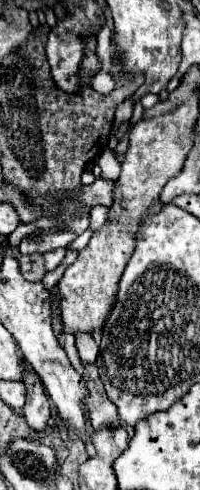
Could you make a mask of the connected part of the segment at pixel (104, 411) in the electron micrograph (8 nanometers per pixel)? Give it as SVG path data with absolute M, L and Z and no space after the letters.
M87 366L85 368L85 376L83 376L87 388L89 388L89 398L87 398L87 412L89 412L89 420L93 430L101 430L101 428L117 428L123 426L119 414L117 414L117 406L113 406L113 402L109 402L103 382L99 378L99 372L95 366Z

